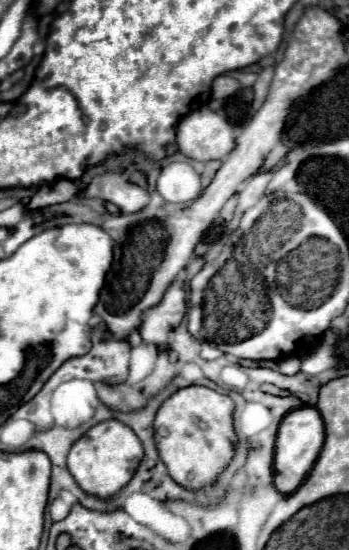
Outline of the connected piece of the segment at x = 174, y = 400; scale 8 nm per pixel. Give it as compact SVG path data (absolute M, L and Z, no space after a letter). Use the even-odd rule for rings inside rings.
M201 385L177 389L157 409L153 431L159 457L167 465L169 475L185 489L211 485L229 465L237 441L233 431L233 409L235 403L229 395Z

